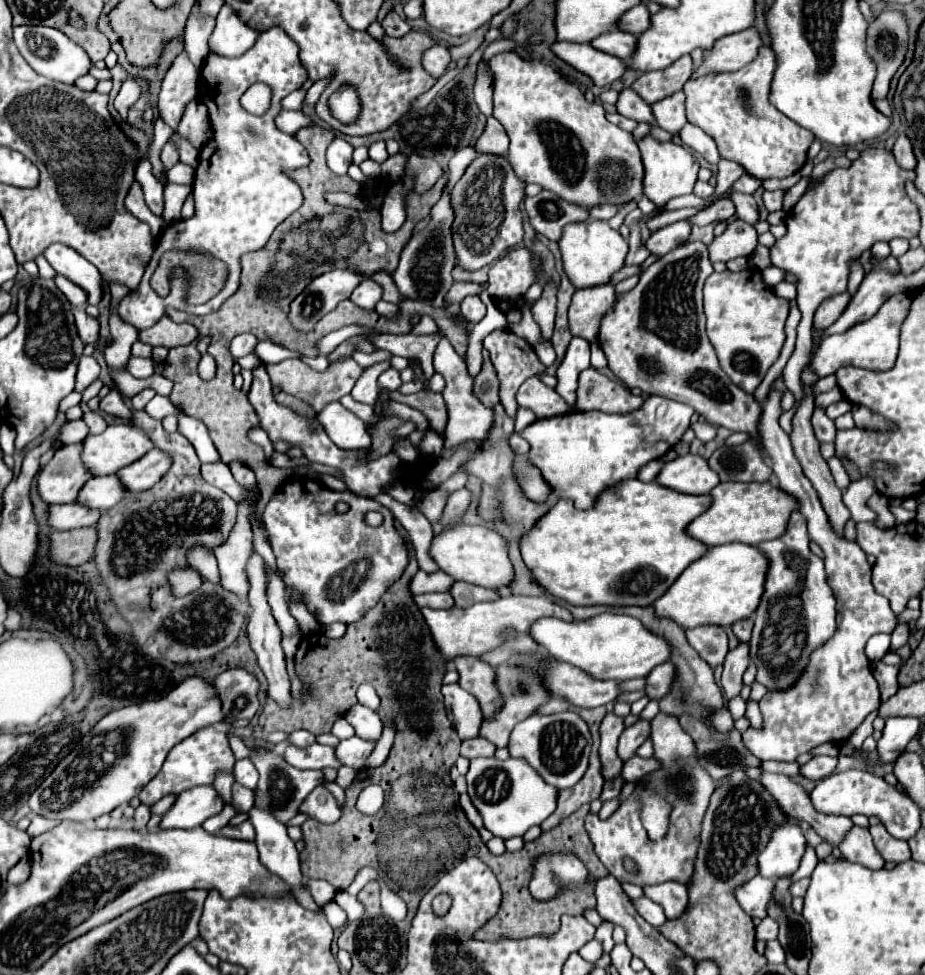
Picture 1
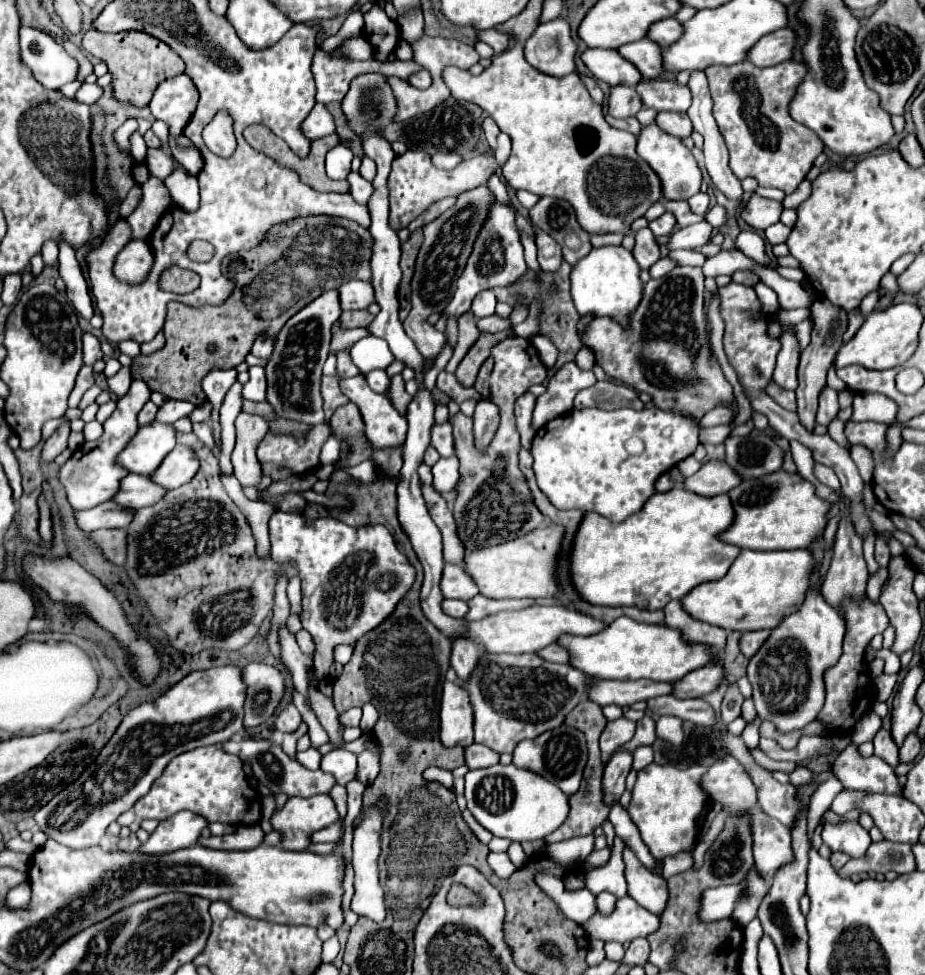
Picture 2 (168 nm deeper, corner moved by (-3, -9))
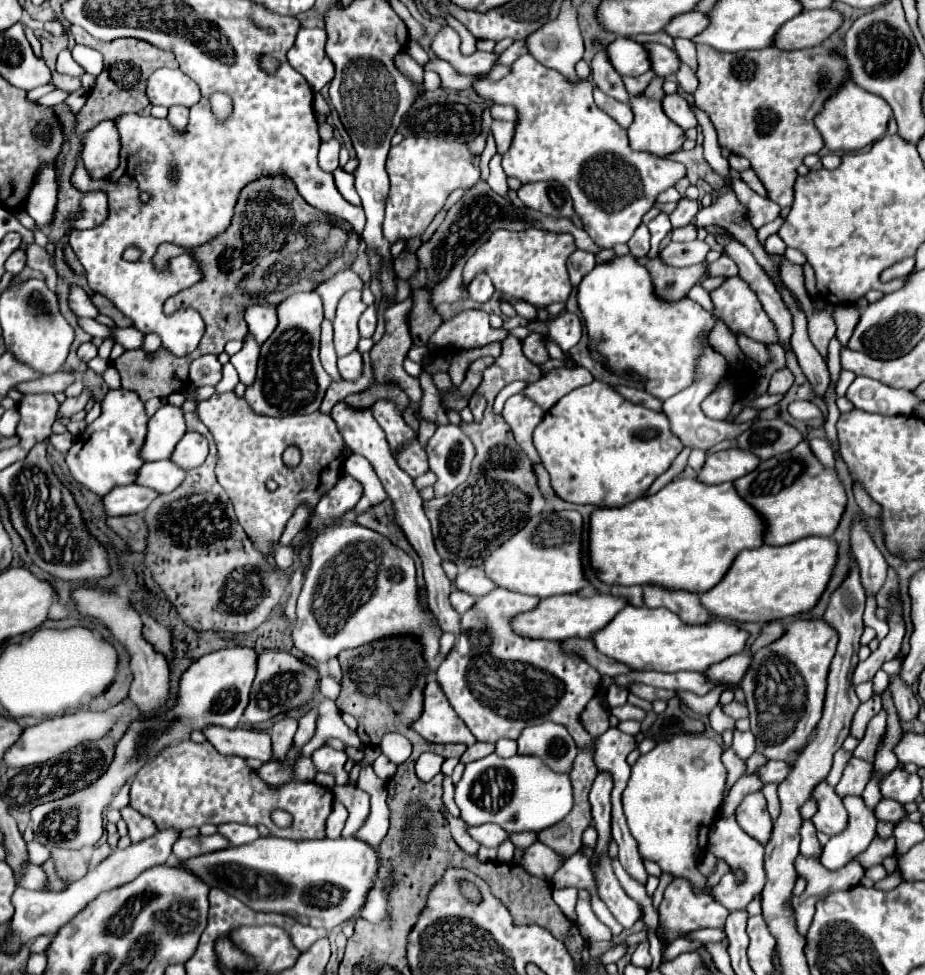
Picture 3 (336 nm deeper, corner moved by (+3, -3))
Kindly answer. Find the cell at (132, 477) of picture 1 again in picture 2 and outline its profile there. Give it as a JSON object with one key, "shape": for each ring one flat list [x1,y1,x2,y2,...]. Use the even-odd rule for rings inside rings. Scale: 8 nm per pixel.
{"shape":[[177,444,175,450,169,452,161,462,161,466,155,470,153,478,163,488,173,490,189,482,197,474,197,470,199,470,199,458,197,454,193,454,193,448]]}

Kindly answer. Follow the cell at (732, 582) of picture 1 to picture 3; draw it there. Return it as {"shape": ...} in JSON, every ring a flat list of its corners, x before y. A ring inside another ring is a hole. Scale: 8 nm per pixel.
{"shape":[[803,538,793,544,775,548,775,546,759,546,755,550,743,550,723,576,723,580,707,590,701,596,701,606,707,608,711,614,715,614,721,620,733,620,733,622,771,622,771,620,781,620,789,616,797,616,801,612,811,610,821,592,825,590,833,564,837,560,837,544,831,538]]}

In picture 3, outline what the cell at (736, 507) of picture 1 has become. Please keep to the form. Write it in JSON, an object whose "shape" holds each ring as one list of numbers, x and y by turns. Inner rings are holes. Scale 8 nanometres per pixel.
{"shape":[[801,442,783,456,761,462,751,474,733,482,737,494,751,504,767,524,763,542,769,546,793,544,807,536,831,536,847,504,845,490,835,470,827,470,811,454,809,444]]}

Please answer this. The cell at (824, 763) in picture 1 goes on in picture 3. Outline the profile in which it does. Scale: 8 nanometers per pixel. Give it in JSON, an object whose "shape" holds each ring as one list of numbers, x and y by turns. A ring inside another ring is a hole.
{"shape":[[769,760,763,768,759,768,757,776,761,776,763,782,775,782,775,784,781,784,787,774,791,772,791,764,789,762,783,762,783,760]]}

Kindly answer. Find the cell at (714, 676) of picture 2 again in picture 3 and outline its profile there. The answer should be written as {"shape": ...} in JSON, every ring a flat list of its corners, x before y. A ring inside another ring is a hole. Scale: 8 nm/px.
{"shape":[[733,654,721,662,715,662,707,668,705,678,715,684,737,684,743,678,743,672,747,670,747,664,751,662,749,654]]}

